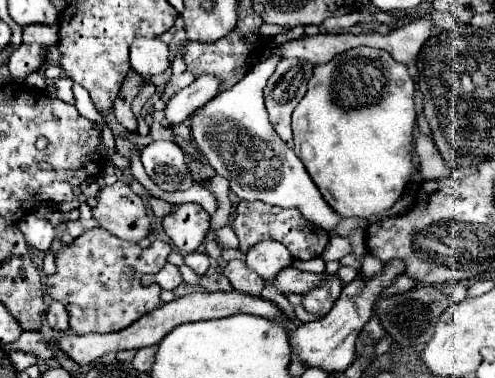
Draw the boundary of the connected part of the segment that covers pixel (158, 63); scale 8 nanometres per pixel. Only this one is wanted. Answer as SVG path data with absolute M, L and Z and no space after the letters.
M135 39L131 45L131 67L147 75L159 75L169 69L169 45L161 39Z

